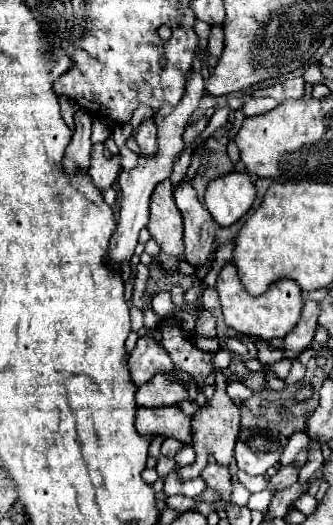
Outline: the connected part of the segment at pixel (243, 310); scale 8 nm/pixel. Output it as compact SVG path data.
M226 263L218 275L216 289L220 295L220 303L222 303L224 323L244 335L254 335L264 341L274 338L284 339L296 327L296 323L302 315L302 291L300 291L298 283L292 283L292 279L276 281L264 295L260 295L258 299L252 299L244 291L244 287L240 287L236 267L232 263Z

